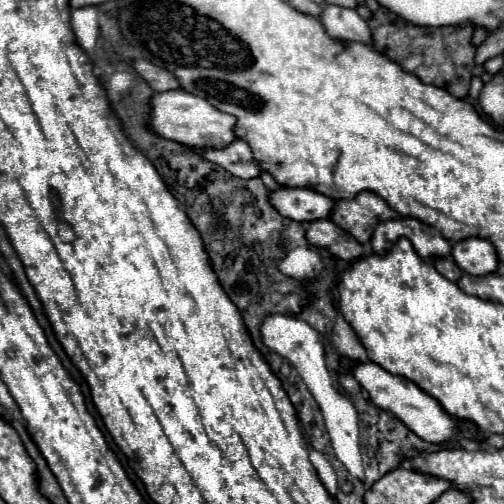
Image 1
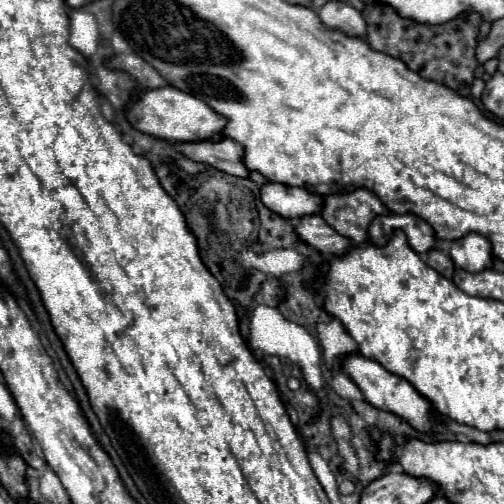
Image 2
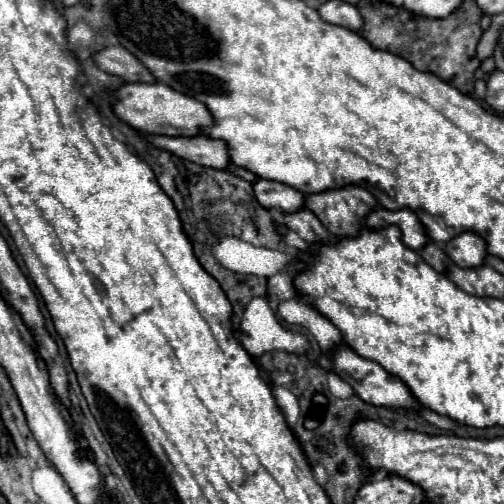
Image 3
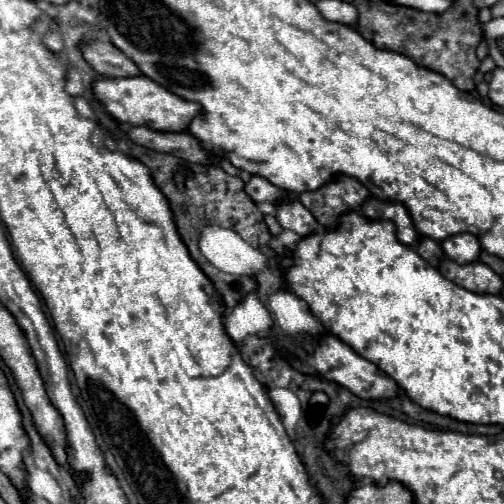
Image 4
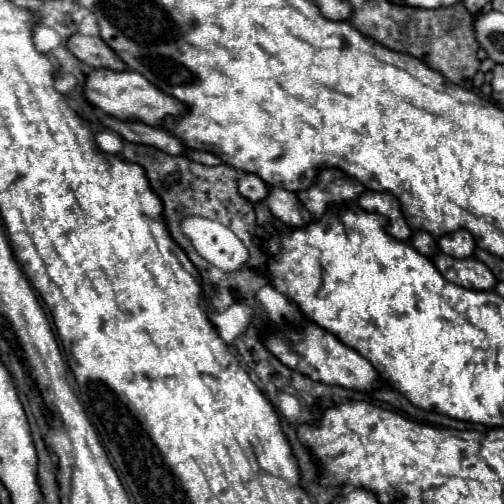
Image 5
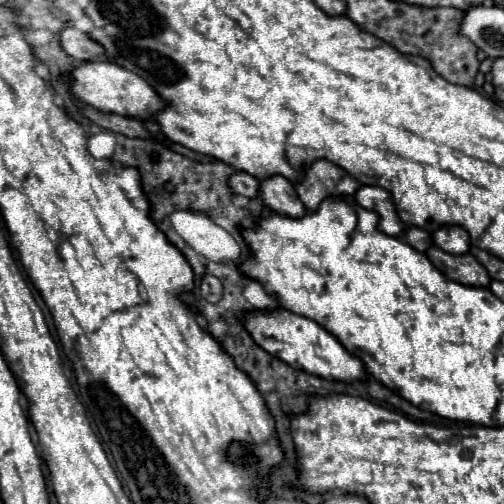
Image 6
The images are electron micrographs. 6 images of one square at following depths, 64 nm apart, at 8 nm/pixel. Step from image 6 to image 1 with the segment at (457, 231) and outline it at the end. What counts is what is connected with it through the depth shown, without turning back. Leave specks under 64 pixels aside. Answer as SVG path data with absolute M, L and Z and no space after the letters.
M468 238L452 246L454 262L472 276L488 276L498 268L498 254L490 240Z

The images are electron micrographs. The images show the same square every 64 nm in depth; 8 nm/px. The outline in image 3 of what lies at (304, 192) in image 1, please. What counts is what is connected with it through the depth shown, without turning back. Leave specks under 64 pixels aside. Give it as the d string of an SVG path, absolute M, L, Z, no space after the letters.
M258 180L254 184L256 200L268 210L280 210L282 214L292 214L304 208L304 194L296 188L290 188L272 180Z

